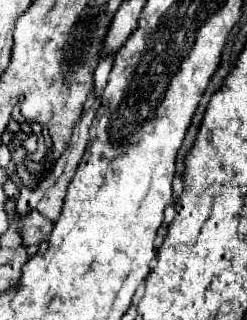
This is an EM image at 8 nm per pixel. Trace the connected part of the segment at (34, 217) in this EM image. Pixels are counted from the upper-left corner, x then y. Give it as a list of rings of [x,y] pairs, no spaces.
[[[33,210],[29,216],[25,216],[23,220],[23,244],[25,246],[39,246],[41,242],[45,242],[53,230],[53,220],[41,216],[37,210]]]

